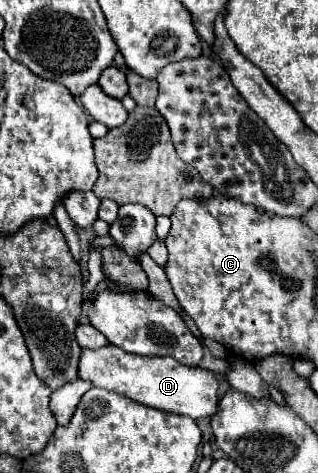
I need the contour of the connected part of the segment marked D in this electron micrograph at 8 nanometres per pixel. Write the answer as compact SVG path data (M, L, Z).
M113 345L97 351L85 349L79 359L79 377L85 381L89 379L95 387L117 391L141 405L175 415L187 415L195 421L213 417L219 409L219 381L215 373L201 367L181 365L173 357L141 357L125 353Z

